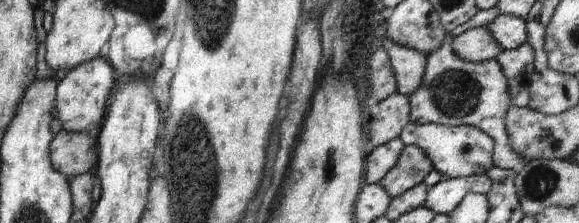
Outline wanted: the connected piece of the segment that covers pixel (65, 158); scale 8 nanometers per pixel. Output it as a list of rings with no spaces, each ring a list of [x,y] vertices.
[[[60,130],[50,143],[49,158],[52,168],[68,180],[94,172],[98,162],[97,138],[90,132]]]

